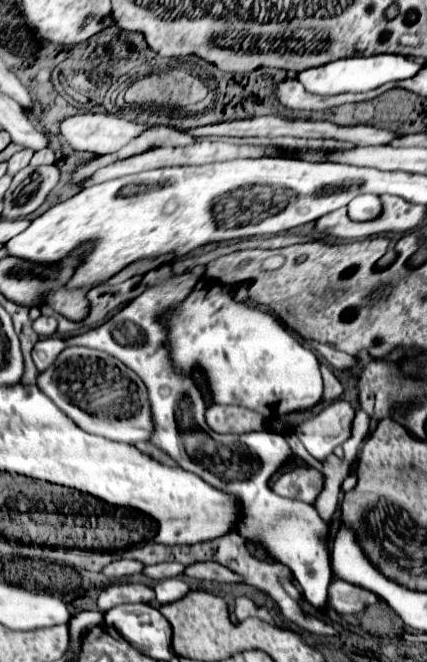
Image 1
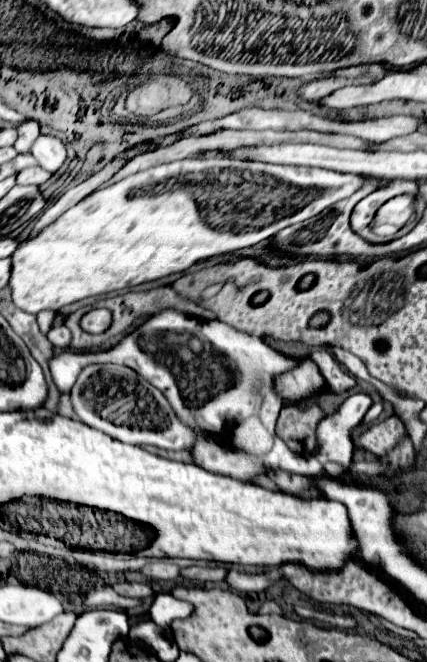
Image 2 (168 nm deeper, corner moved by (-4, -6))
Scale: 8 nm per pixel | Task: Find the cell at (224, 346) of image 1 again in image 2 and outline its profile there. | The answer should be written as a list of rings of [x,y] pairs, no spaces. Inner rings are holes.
[[[300,357],[300,363],[286,373],[274,377],[274,391],[284,403],[298,403],[302,399],[322,393],[326,381],[318,365],[310,357]]]

